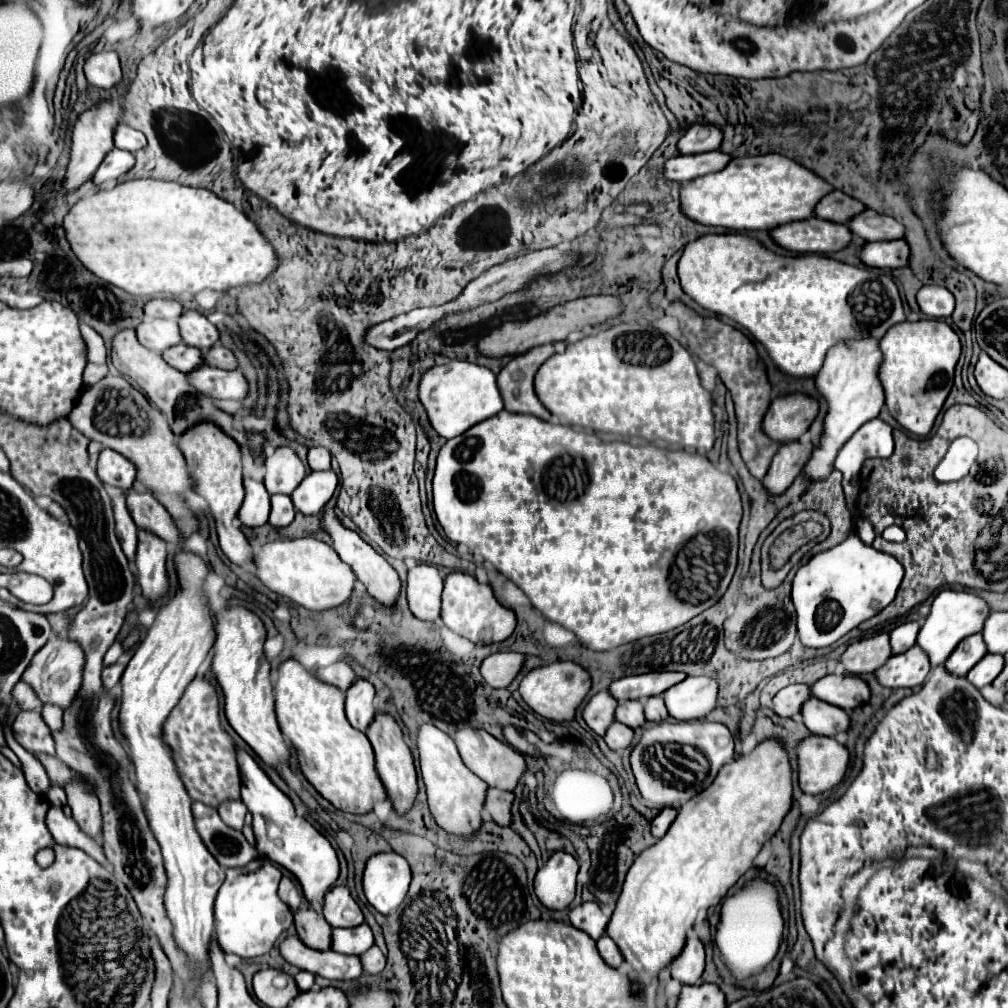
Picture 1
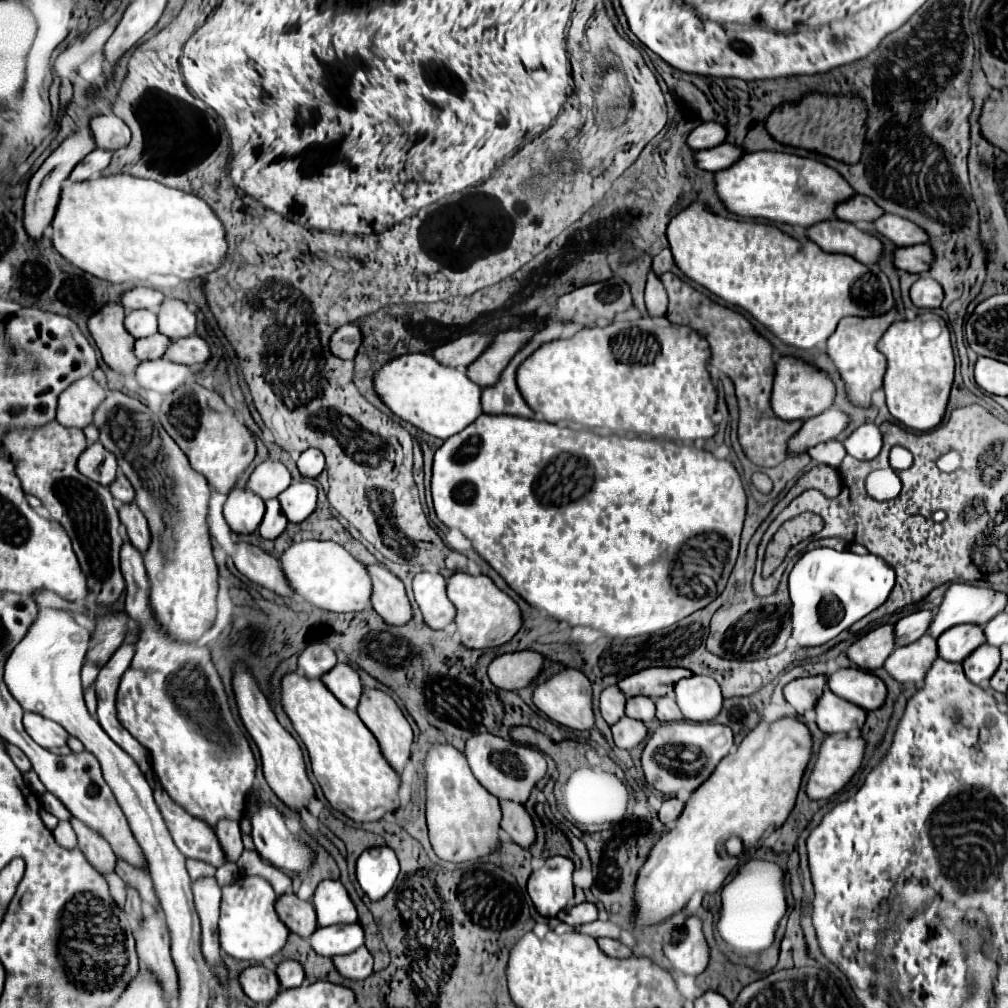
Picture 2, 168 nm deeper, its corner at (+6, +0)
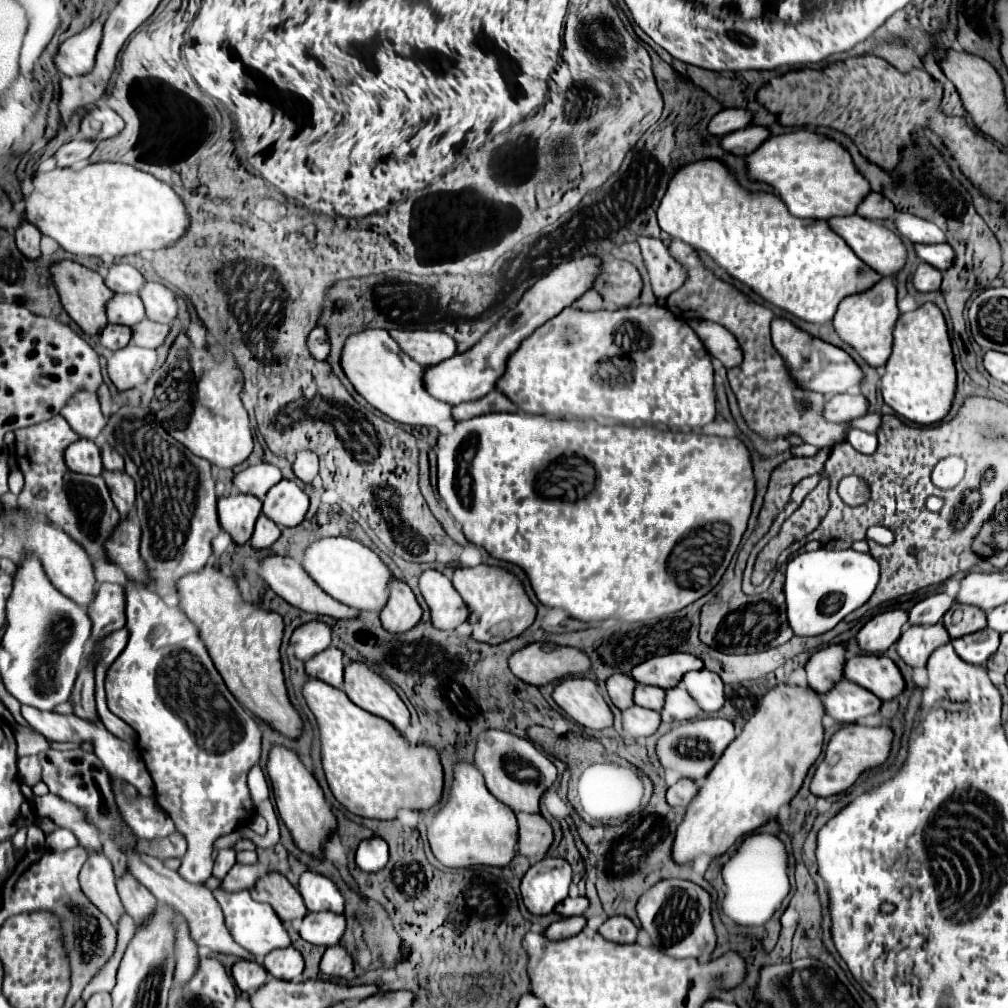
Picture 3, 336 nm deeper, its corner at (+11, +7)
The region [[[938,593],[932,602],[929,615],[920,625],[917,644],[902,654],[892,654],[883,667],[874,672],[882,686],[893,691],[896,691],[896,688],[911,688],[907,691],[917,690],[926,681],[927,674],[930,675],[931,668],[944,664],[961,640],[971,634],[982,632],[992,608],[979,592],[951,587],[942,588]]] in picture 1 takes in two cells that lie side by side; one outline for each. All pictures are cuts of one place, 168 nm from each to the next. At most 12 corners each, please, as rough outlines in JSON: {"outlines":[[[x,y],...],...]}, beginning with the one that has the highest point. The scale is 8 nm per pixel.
{"outlines":[[[942,588],[920,625],[931,668],[992,612],[975,590]],[[918,644],[892,654],[874,672],[878,682],[896,688],[922,687],[930,673]]]}

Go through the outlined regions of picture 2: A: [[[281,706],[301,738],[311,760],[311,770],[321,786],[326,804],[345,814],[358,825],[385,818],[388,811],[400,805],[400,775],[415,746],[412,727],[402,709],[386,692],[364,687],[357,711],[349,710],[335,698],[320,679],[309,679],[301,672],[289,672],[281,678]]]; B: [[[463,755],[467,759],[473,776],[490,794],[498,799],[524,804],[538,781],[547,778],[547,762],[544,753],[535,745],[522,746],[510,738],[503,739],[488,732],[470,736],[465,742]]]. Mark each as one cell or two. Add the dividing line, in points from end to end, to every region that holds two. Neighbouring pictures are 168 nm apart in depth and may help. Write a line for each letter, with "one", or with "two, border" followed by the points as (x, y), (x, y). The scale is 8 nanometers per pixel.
A: two, border (356, 711), (355, 713), (376, 740), (380, 752), (388, 765), (399, 775)
B: one

